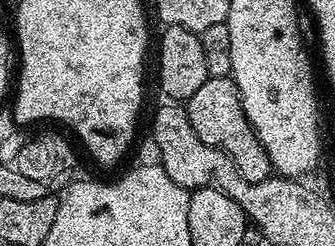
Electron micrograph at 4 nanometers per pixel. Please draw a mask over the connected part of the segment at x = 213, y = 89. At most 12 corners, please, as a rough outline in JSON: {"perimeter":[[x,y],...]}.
{"perimeter":[[208,76],[186,100],[197,138],[249,182],[272,176],[230,76]]}

